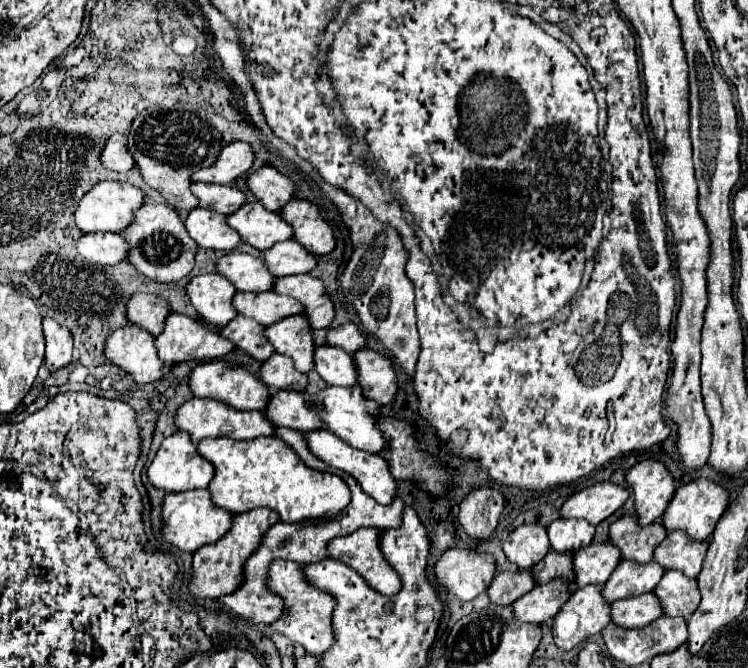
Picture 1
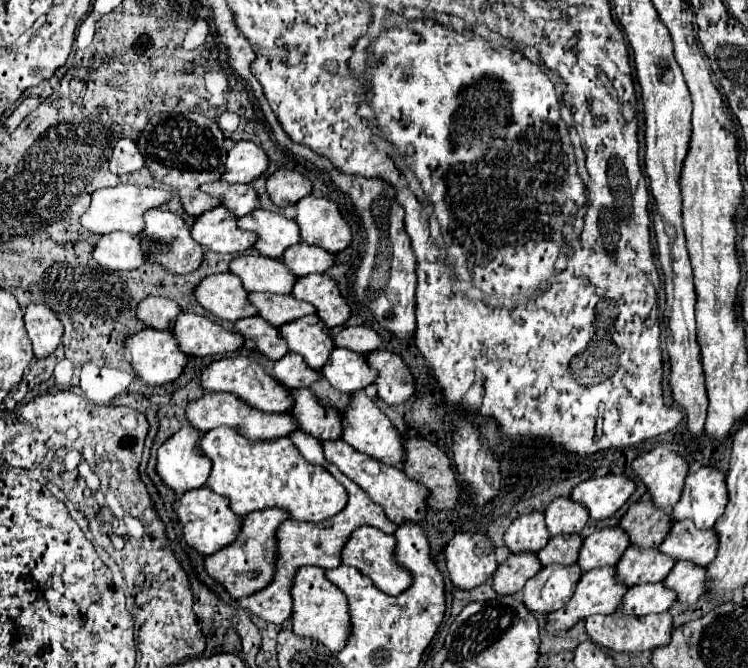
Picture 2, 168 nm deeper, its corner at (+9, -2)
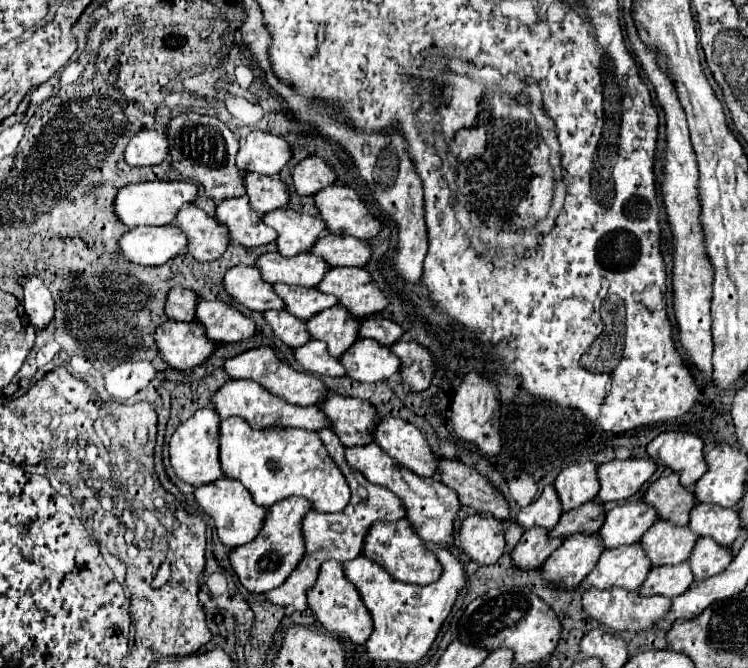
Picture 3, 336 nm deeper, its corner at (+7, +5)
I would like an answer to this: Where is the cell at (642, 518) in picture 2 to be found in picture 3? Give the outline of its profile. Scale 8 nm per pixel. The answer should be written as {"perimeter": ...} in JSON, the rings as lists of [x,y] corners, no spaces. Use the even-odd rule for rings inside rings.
{"perimeter":[[[666,474],[666,476],[658,478],[656,482],[652,482],[652,484],[648,486],[648,490],[644,492],[644,498],[642,498],[642,500],[656,510],[658,520],[672,522],[674,526],[686,526],[686,524],[688,524],[690,508],[694,506],[694,496],[690,496],[690,488],[680,486],[678,474]]]}

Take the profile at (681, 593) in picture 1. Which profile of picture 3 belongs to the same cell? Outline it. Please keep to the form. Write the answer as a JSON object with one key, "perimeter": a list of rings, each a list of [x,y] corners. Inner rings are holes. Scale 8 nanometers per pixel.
{"perimeter":[[[698,538],[694,544],[690,556],[688,556],[692,574],[696,582],[708,580],[720,572],[726,570],[726,566],[732,562],[732,554],[728,548],[714,544],[710,538]]]}

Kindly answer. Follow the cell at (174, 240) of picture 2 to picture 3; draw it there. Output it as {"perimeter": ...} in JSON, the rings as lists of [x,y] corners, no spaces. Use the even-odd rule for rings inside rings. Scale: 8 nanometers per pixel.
{"perimeter":[[[196,206],[180,208],[174,226],[188,236],[186,254],[190,254],[198,262],[220,258],[230,242],[226,240],[226,232],[216,226],[216,220]]]}

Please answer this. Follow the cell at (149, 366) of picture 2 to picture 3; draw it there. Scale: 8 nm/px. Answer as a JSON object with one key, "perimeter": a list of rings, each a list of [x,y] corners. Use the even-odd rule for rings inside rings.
{"perimeter":[[[168,320],[160,324],[154,332],[154,344],[164,364],[174,370],[200,366],[214,350],[214,342],[206,340],[204,328],[196,322]]]}

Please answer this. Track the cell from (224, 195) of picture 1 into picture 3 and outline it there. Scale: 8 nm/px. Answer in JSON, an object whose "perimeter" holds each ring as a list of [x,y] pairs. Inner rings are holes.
{"perimeter":[[[246,174],[244,188],[250,196],[250,206],[258,214],[266,214],[270,210],[282,208],[288,202],[288,188],[280,182],[278,176],[262,176],[262,174]]]}

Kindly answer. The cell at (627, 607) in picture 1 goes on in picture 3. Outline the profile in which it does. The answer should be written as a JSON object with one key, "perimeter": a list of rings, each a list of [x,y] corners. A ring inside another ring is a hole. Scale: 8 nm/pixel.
{"perimeter":[[[686,562],[678,566],[656,566],[648,572],[648,578],[640,586],[638,594],[642,598],[652,598],[652,596],[676,598],[690,588],[692,580],[694,578]]]}

